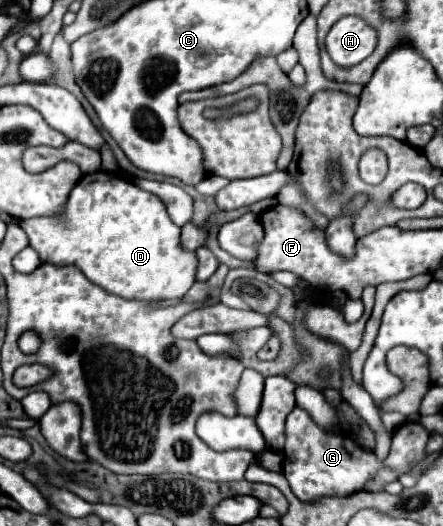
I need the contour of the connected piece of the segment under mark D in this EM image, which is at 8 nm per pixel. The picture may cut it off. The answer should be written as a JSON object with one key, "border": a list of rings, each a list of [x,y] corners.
{"border":[[[106,170],[82,176],[76,188],[70,192],[64,214],[66,216],[62,220],[30,218],[20,222],[20,228],[28,234],[30,246],[38,252],[42,262],[74,264],[86,274],[90,282],[126,300],[182,300],[182,296],[194,284],[198,266],[196,254],[180,246],[180,228],[170,220],[162,200],[150,192],[140,190],[130,180]]]}

